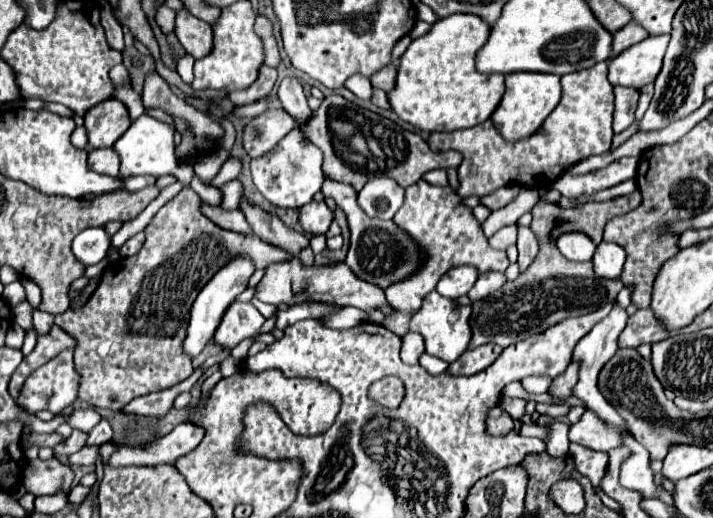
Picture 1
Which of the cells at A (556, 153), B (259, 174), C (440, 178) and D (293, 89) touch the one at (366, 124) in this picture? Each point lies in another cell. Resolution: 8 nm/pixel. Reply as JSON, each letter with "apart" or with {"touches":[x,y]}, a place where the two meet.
{"A":{"touches":[447,150]},"B":{"touches":[317,146]},"C":{"touches":[432,170]},"D":{"touches":[307,116]}}

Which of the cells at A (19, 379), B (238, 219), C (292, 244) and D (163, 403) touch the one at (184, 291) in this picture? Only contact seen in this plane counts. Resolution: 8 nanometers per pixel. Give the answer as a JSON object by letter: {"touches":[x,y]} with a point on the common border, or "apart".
{"A":{"touches":[68,333]},"B":{"touches":[218,224]},"C":{"touches":[271,245]},"D":{"touches":[157,391]}}

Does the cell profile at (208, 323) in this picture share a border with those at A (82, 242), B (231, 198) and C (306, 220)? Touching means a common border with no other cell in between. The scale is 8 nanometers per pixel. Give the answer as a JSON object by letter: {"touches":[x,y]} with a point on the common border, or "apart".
{"A":"apart","B":"apart","C":"apart"}

